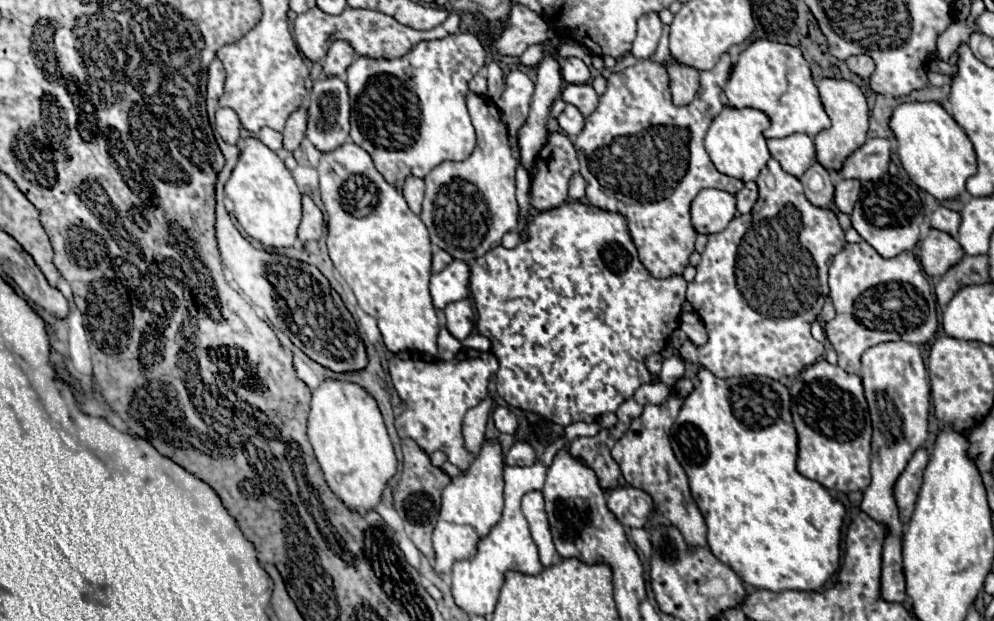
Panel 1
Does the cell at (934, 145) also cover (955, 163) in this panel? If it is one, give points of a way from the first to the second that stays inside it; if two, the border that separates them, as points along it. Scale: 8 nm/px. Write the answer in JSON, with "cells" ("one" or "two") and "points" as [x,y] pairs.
{"cells":"one","points":[[955,162]]}

